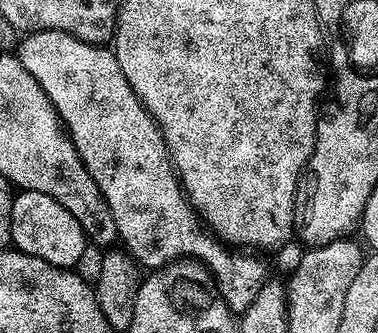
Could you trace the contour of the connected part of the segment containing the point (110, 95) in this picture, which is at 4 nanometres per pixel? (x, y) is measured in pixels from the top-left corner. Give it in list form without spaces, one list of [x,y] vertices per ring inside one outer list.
[[[53,29],[28,33],[25,38],[18,45],[22,67],[26,67],[26,71],[30,71],[34,79],[38,79],[42,91],[46,91],[56,114],[63,121],[84,169],[100,188],[110,207],[110,215],[114,215],[119,244],[128,256],[148,271],[160,271],[173,263],[191,259],[212,274],[217,294],[233,314],[244,313],[246,307],[254,303],[258,291],[262,291],[264,284],[269,281],[268,265],[262,258],[255,257],[260,256],[255,252],[237,251],[229,247],[200,220],[196,208],[188,202],[188,197],[184,194],[184,186],[172,165],[172,157],[168,153],[168,144],[164,141],[162,131],[156,126],[156,120],[146,111],[138,95],[134,95],[130,83],[126,83],[126,75],[122,75],[122,67],[118,67],[115,52],[104,45],[91,45],[74,35]]]

